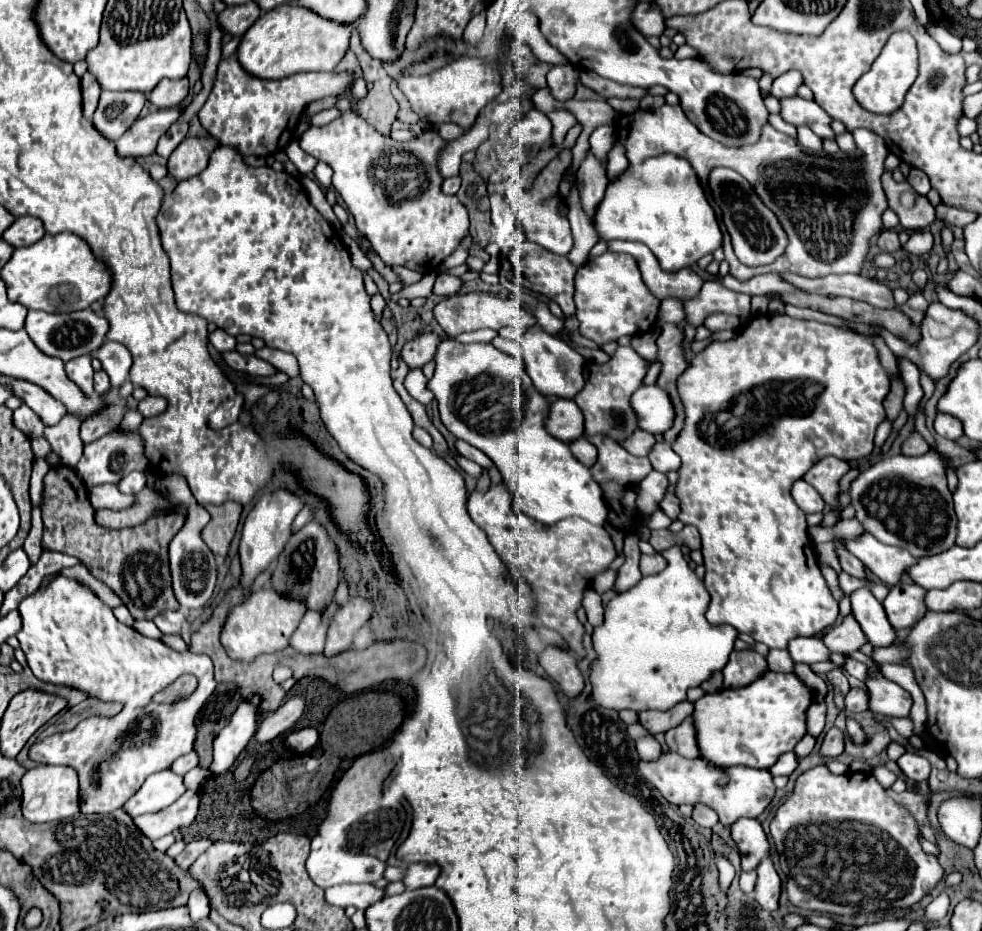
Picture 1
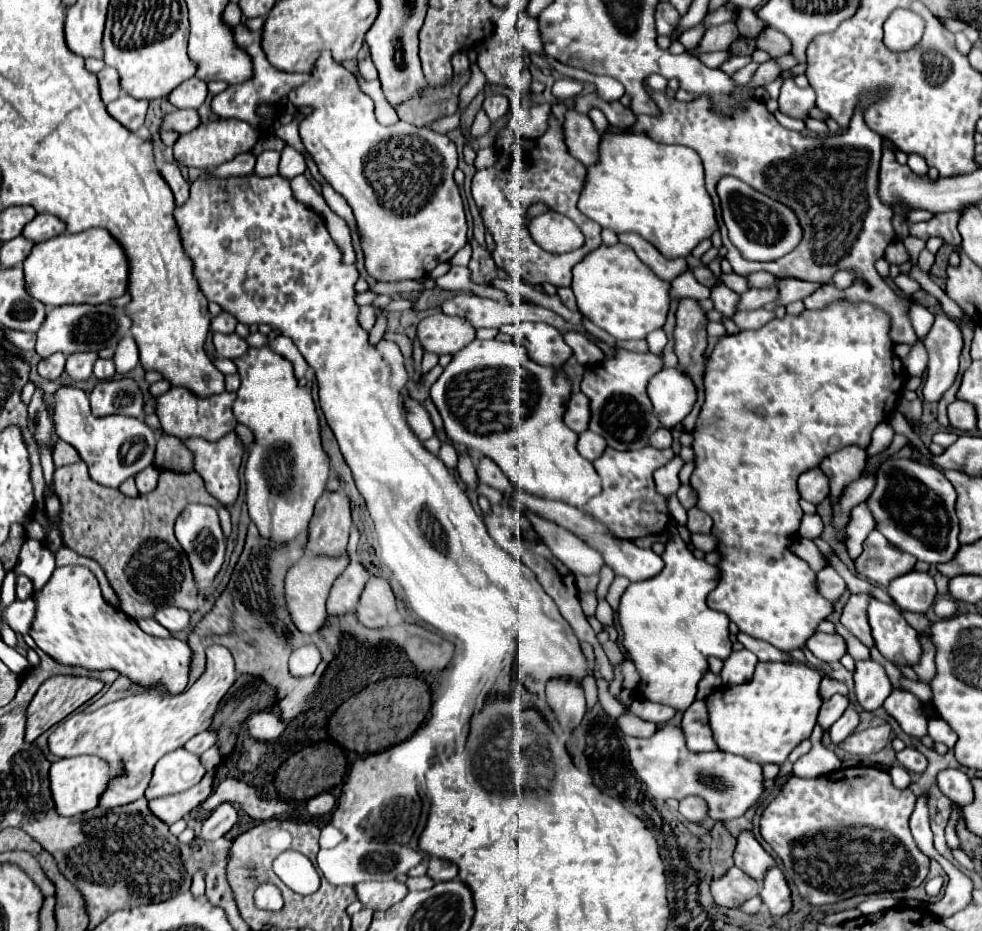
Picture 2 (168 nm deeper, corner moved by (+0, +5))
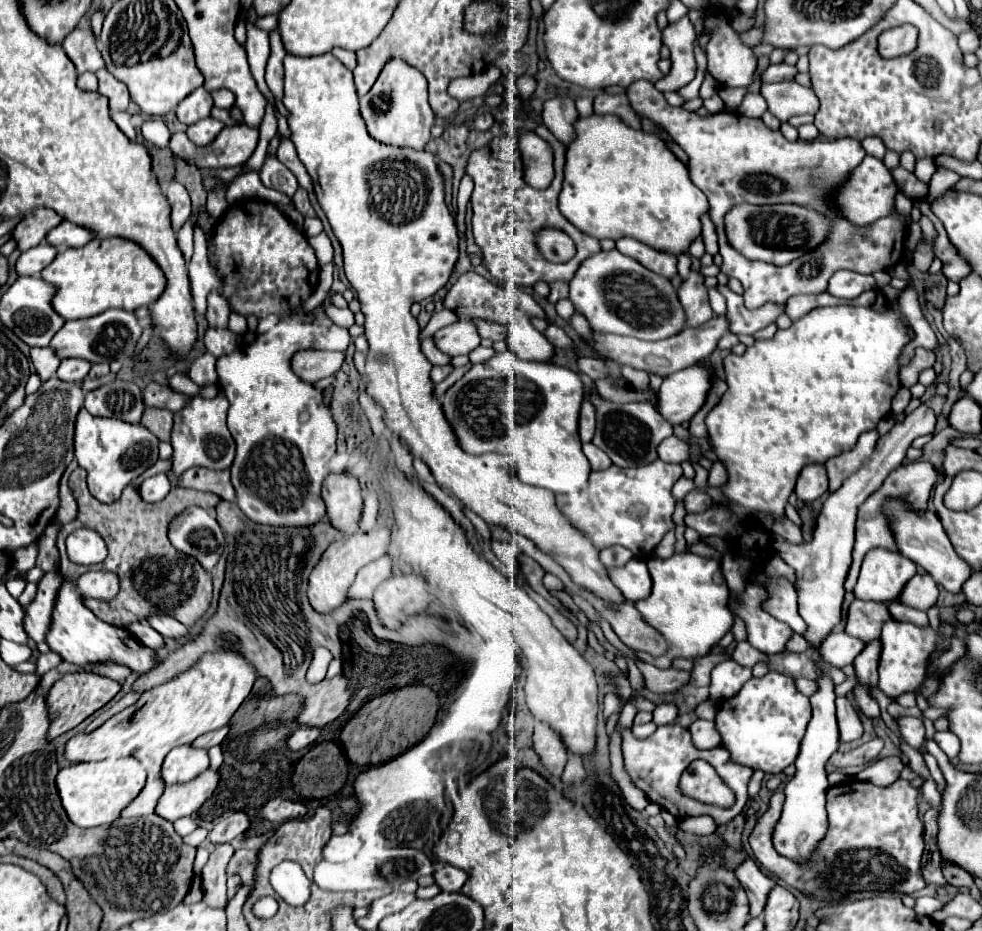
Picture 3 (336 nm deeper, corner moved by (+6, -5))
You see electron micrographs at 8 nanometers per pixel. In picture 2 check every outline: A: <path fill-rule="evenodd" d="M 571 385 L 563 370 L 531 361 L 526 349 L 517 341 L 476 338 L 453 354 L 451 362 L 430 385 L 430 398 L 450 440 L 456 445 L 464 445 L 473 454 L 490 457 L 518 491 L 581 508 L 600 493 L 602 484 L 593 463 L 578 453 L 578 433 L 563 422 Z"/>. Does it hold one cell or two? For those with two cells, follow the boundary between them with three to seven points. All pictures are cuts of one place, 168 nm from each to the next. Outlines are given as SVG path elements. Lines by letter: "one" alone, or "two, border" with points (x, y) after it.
A: one

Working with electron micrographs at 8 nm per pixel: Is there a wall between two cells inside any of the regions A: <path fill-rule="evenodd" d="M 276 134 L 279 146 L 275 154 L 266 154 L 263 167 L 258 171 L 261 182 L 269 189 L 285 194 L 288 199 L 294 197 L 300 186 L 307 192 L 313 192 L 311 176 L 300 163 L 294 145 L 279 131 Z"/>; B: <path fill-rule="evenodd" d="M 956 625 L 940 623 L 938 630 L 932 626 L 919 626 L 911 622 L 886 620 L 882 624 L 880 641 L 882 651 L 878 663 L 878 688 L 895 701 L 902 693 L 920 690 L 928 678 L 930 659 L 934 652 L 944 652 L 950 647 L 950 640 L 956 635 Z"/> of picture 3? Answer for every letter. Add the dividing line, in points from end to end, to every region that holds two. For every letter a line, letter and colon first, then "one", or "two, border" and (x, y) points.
A: two, border (275, 154), (276, 158), (296, 178), (300, 185)
B: one

